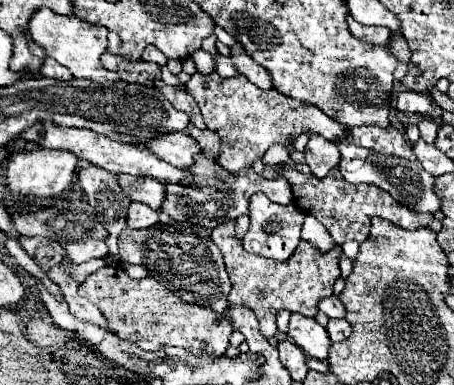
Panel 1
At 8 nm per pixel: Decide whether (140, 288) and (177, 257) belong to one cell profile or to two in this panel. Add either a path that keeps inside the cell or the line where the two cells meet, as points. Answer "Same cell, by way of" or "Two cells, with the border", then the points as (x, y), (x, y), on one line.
Two cells, with the border (148, 276), (157, 278), (162, 285), (166, 286), (166, 289), (180, 297), (182, 301), (204, 307)

